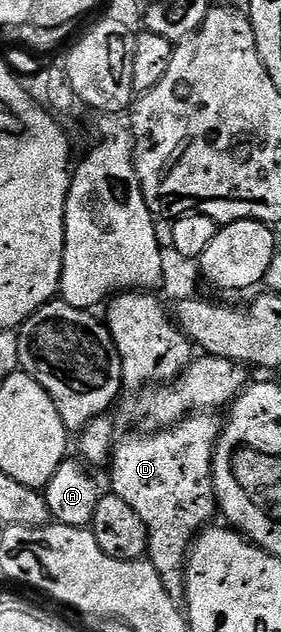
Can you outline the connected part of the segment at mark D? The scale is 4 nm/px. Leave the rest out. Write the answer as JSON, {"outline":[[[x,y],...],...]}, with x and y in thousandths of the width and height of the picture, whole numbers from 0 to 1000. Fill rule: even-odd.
{"outline":[[[673,655],[651,665],[605,677],[544,682],[541,690],[456,690],[441,698],[416,701],[399,710],[391,723],[391,742],[399,741],[399,772],[395,777],[420,788],[434,788],[434,794],[456,796],[477,807],[477,813],[491,813],[491,820],[505,820],[505,826],[520,826],[520,839],[527,840],[527,872],[520,883],[548,896],[548,902],[562,902],[562,908],[577,915],[577,927],[591,927],[591,940],[605,940],[630,953],[655,949],[655,902],[669,889],[669,877],[683,864],[687,854],[758,828],[754,815],[765,818],[776,810],[769,796],[769,771],[762,769],[762,756],[754,755],[754,712],[765,709],[783,680],[790,676],[786,660],[769,655]]]}

